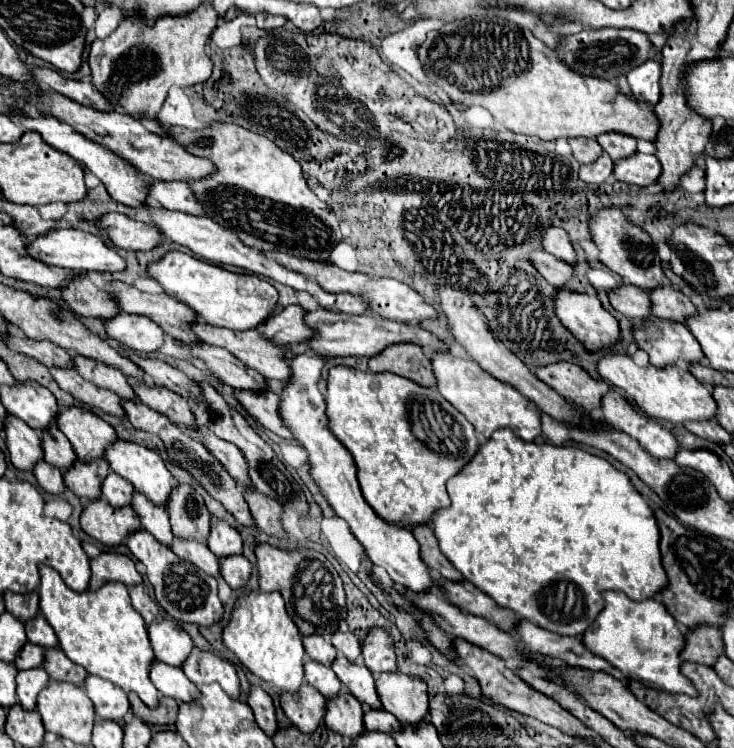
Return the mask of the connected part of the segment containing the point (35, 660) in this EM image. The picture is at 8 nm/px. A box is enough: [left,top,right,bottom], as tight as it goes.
[15,642,45,670]

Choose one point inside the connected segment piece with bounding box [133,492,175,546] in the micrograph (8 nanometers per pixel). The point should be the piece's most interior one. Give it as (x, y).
(155, 520)

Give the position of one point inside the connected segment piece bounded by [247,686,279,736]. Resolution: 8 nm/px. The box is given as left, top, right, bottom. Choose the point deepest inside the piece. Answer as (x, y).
(259, 700)

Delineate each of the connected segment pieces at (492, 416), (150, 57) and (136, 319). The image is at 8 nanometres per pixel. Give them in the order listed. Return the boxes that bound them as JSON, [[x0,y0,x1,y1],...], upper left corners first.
[[431,352,541,442],[89,4,217,120],[101,312,163,352]]

